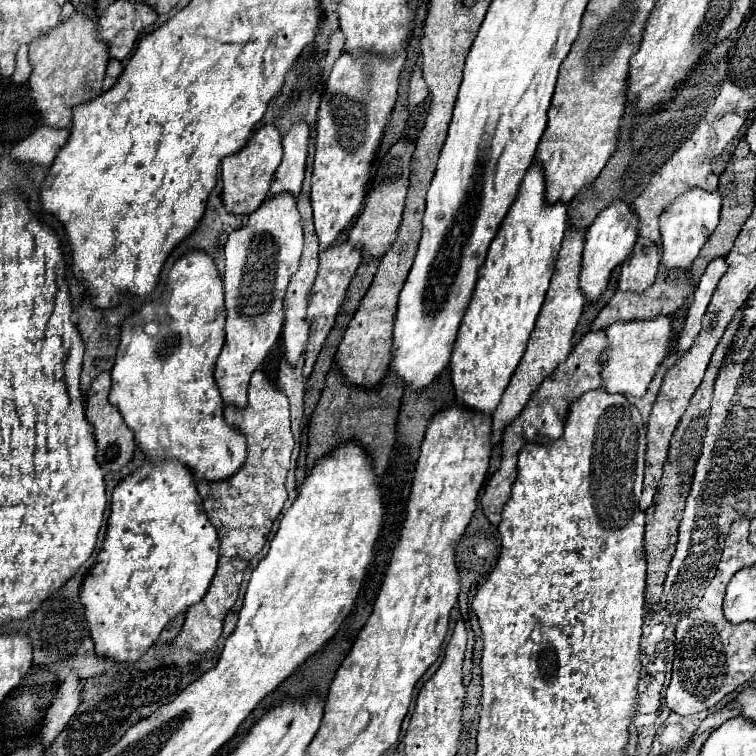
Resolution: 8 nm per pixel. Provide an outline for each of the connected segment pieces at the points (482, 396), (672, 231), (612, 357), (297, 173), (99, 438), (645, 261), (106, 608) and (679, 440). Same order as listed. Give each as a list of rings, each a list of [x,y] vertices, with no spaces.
[[[532,164],[522,180],[520,192],[506,214],[496,238],[490,244],[470,306],[464,314],[450,360],[450,376],[456,402],[492,414],[524,356],[534,320],[544,302],[550,276],[566,232],[566,206],[546,204],[544,176],[538,164]]]
[[[692,188],[682,194],[660,218],[660,232],[662,232],[662,264],[670,270],[674,268],[690,268],[710,234],[716,230],[720,222],[720,208],[722,200],[718,192],[704,192],[700,188]]]
[[[656,316],[652,320],[632,320],[632,322],[614,322],[606,336],[610,340],[610,352],[604,354],[604,390],[610,394],[632,394],[636,398],[644,396],[650,380],[654,378],[658,366],[672,350],[674,330],[670,316]]]
[[[302,120],[282,138],[284,158],[282,158],[282,164],[274,172],[274,180],[270,186],[270,198],[282,192],[290,192],[294,196],[300,194],[302,182],[304,182],[304,170],[306,170],[308,136],[310,136],[310,128]]]
[[[104,372],[100,374],[90,392],[88,392],[88,402],[86,402],[86,418],[88,422],[92,424],[92,434],[96,438],[96,448],[98,448],[98,464],[102,470],[106,472],[118,472],[122,466],[126,466],[130,460],[132,460],[132,454],[134,454],[134,434],[132,430],[124,424],[120,412],[116,406],[112,406],[108,402],[108,392],[110,392],[110,372]]]
[[[638,238],[632,254],[622,264],[622,272],[618,280],[620,290],[644,292],[656,280],[658,262],[660,262],[658,246],[648,238]]]
[[[164,460],[164,462],[148,462],[142,468],[138,468],[136,472],[132,472],[130,476],[126,476],[112,492],[112,504],[110,504],[110,520],[108,520],[108,528],[106,528],[106,538],[102,544],[102,550],[96,556],[96,564],[90,570],[90,574],[86,576],[82,590],[80,590],[80,602],[84,606],[84,616],[90,628],[90,636],[94,640],[94,652],[96,656],[102,658],[110,658],[114,662],[136,662],[160,636],[162,628],[178,614],[178,612],[186,612],[190,608],[190,604],[196,604],[202,600],[202,596],[206,594],[214,572],[216,572],[216,562],[218,562],[218,536],[216,536],[216,528],[210,524],[204,508],[202,508],[202,498],[196,490],[194,478],[190,476],[190,470],[184,468],[182,464],[176,464],[172,460]]]
[[[742,308],[736,312],[736,316],[732,318],[732,324],[728,326],[726,334],[722,336],[720,344],[716,346],[712,360],[708,364],[706,376],[702,380],[702,384],[698,386],[698,390],[694,392],[678,428],[674,430],[672,442],[670,442],[670,456],[664,464],[664,474],[662,480],[658,484],[658,492],[654,496],[652,506],[646,510],[646,558],[648,558],[648,576],[646,576],[646,606],[652,608],[652,604],[660,604],[660,592],[664,592],[664,580],[668,574],[668,566],[670,560],[674,556],[676,550],[676,542],[678,542],[678,528],[680,528],[680,516],[682,516],[682,506],[688,498],[690,492],[690,484],[694,478],[694,468],[700,456],[700,448],[702,448],[702,438],[706,434],[706,424],[708,424],[708,412],[710,412],[710,402],[712,402],[712,388],[714,388],[714,380],[718,376],[720,366],[724,364],[724,356],[726,350],[732,342],[732,336],[736,334],[738,322],[740,322],[740,312]]]

